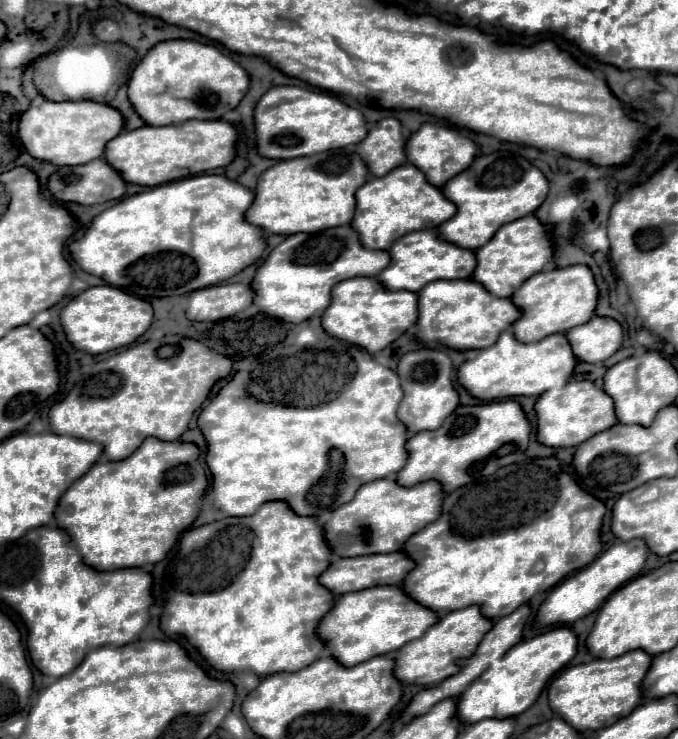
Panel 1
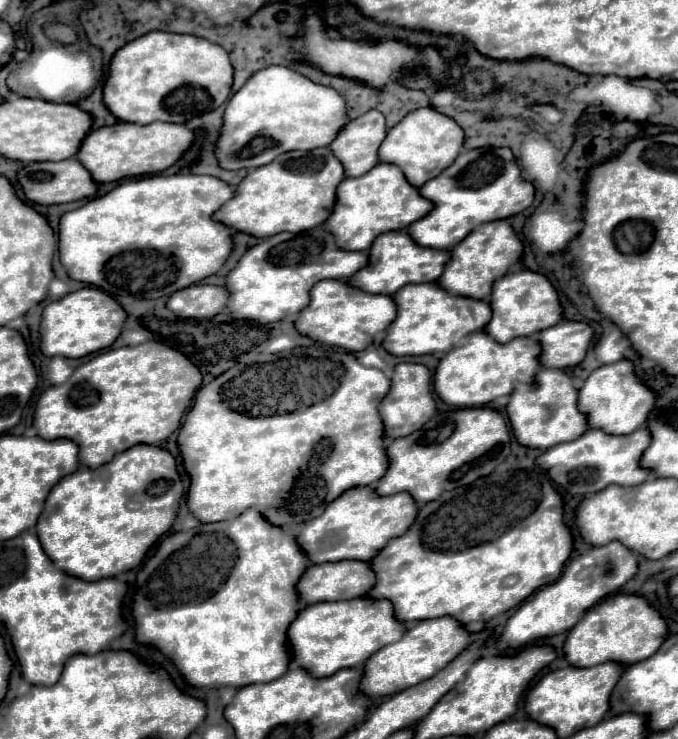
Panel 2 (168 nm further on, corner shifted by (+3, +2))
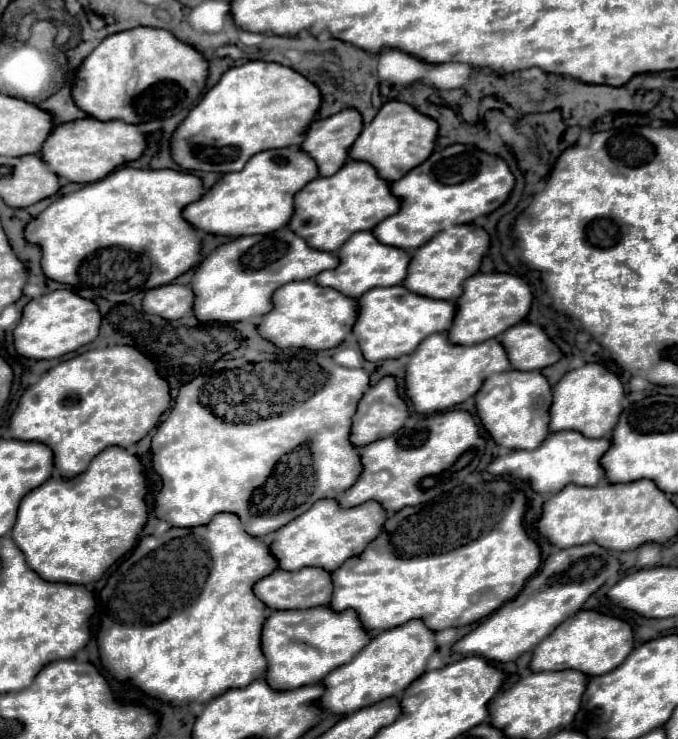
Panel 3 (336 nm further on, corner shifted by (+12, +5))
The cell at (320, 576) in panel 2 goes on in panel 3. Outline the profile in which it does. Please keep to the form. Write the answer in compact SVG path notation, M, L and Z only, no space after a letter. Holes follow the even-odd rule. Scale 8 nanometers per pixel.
M302 568L296 572L274 570L268 578L256 582L254 592L270 610L296 610L296 608L322 606L328 604L332 598L332 574L324 568Z

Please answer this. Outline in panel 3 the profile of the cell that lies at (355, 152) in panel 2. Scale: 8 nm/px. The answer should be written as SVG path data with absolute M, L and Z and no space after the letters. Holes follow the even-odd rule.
M352 108L324 120L318 118L310 124L302 150L316 160L320 176L332 176L346 164L350 148L362 128L362 114Z

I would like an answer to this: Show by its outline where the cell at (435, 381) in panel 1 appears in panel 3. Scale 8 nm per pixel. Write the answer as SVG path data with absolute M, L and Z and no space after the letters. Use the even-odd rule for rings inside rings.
M384 376L372 386L356 410L356 430L352 420L350 442L354 446L366 446L368 442L386 438L404 426L410 412L404 398L398 392L394 376Z

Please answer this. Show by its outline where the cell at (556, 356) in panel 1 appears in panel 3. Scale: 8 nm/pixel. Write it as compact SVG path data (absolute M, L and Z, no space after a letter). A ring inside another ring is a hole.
M432 334L418 346L406 364L406 392L418 412L442 412L474 398L484 384L484 378L510 368L508 352L496 338L474 346L462 346L452 344L448 334Z

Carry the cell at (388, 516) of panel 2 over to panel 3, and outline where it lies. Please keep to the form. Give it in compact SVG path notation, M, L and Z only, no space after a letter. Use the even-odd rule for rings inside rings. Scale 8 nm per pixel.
M324 498L314 502L308 512L294 518L288 526L282 526L270 534L270 550L278 558L278 566L282 570L300 570L306 566L320 566L328 572L340 568L348 558L360 554L368 542L372 542L384 528L386 510L380 502L364 502L364 506L354 506L352 510L340 508L338 500Z

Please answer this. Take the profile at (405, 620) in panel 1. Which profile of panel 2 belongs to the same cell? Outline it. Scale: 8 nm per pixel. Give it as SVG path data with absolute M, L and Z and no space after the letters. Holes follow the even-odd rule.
M357 597L349 601L331 601L307 605L297 613L287 629L291 657L301 669L309 669L313 677L329 677L339 669L359 669L377 649L399 641L405 629L393 615L387 599Z

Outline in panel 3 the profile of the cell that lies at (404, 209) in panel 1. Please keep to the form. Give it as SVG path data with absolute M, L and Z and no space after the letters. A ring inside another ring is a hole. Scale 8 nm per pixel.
M348 160L334 176L320 176L296 194L296 210L288 226L312 248L338 252L354 232L374 230L384 218L396 214L400 204L400 198L392 194L390 184L376 174L372 164Z

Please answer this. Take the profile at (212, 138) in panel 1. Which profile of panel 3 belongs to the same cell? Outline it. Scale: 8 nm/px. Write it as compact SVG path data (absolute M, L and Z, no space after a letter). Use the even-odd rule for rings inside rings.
M82 118L68 124L58 124L52 132L52 138L44 144L42 158L50 164L50 168L66 182L98 182L106 178L118 166L142 158L148 148L146 134L136 126L122 120L102 122L96 118Z

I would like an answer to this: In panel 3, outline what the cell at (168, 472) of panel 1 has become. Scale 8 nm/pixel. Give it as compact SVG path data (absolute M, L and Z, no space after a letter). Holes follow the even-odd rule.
M110 446L100 452L88 466L88 470L72 480L56 474L26 494L20 502L18 518L12 528L12 538L26 554L28 566L36 570L44 580L50 582L68 582L68 584L92 584L98 582L106 570L110 570L120 558L124 558L136 544L140 530L148 522L148 504L146 494L154 492L144 466L136 454L120 446Z

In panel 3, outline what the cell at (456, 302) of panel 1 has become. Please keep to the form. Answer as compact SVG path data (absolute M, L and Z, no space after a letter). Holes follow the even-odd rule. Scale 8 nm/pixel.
M402 284L368 290L364 296L360 296L358 306L360 314L354 326L354 334L358 336L364 358L370 362L412 354L420 346L420 342L424 342L424 338L436 332L448 332L456 316L454 302L440 302L434 298L412 294Z

